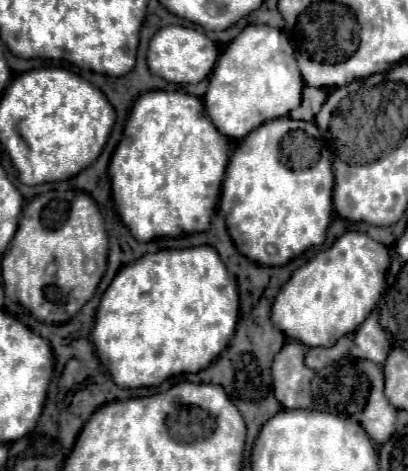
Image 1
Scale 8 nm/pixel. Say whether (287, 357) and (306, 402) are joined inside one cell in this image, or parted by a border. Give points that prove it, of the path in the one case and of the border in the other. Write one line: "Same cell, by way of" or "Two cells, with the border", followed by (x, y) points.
Same cell, by way of (294, 378)

